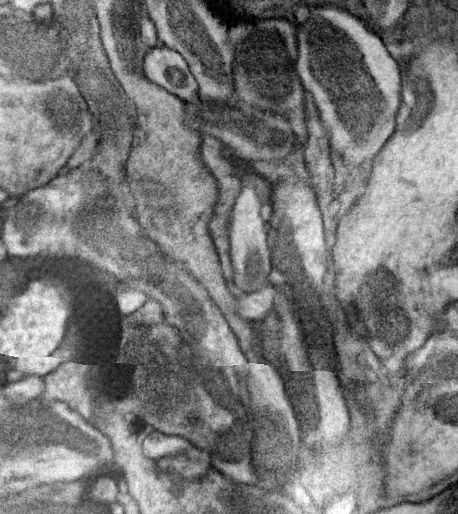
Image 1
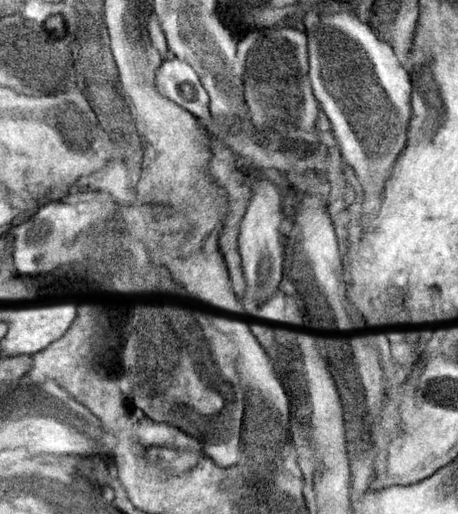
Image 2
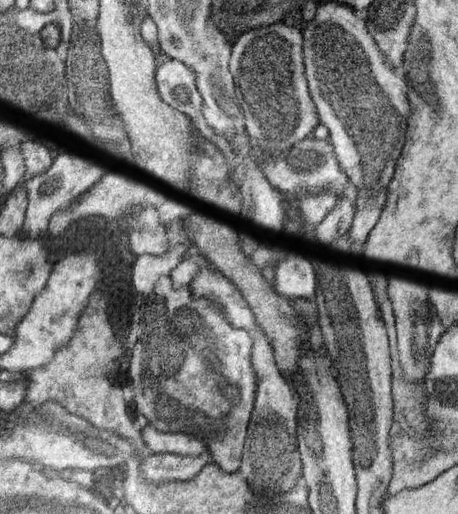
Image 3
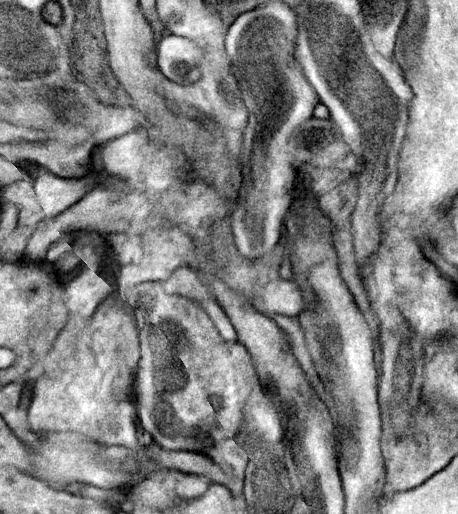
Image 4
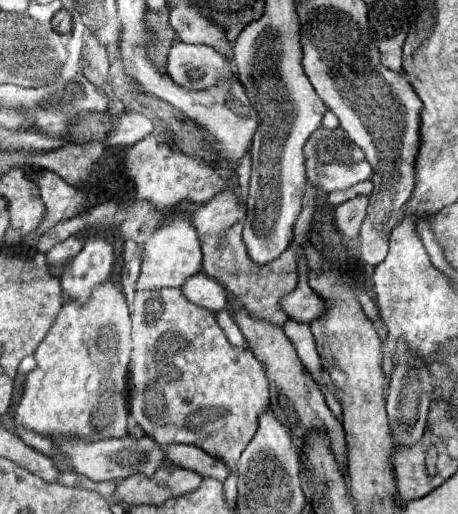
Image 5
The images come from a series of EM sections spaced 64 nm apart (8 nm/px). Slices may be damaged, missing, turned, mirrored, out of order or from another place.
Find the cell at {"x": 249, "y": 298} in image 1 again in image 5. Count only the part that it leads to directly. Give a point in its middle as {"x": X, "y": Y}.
{"x": 303, "y": 305}

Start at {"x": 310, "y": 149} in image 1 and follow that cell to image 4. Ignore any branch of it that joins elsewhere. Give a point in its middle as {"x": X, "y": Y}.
{"x": 338, "y": 205}

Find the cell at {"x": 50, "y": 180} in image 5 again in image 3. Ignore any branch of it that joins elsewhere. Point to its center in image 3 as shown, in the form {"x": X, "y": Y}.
{"x": 71, "y": 174}

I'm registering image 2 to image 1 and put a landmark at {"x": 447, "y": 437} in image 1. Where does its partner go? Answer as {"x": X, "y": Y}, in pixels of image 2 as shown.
{"x": 437, "y": 421}

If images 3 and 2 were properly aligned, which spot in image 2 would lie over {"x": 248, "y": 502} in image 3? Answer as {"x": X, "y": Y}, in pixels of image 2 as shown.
{"x": 244, "y": 496}

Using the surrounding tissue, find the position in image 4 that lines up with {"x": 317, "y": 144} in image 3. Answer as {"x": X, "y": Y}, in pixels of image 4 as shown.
{"x": 315, "y": 121}

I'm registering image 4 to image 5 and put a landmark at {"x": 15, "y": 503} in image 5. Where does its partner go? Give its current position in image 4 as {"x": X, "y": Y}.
{"x": 23, "y": 511}

